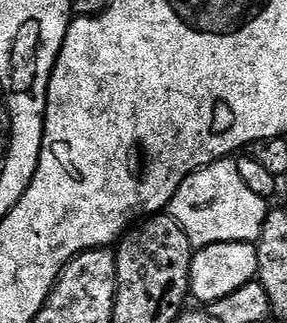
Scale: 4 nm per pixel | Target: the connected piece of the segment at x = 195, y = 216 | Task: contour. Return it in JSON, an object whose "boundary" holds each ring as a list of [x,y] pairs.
{"boundary":[[[233,158],[218,159],[212,165],[193,171],[176,189],[168,214],[188,233],[188,241],[195,249],[218,242],[246,242],[257,244],[260,229],[264,229],[267,200],[262,199],[240,178],[240,169]]]}

